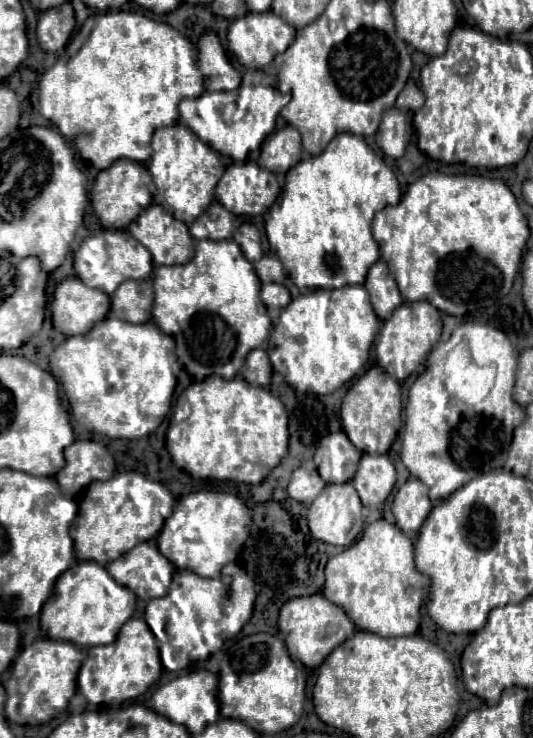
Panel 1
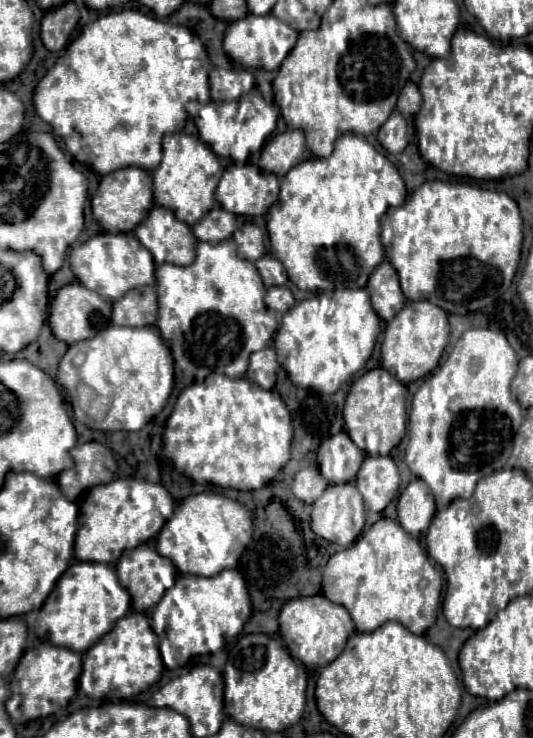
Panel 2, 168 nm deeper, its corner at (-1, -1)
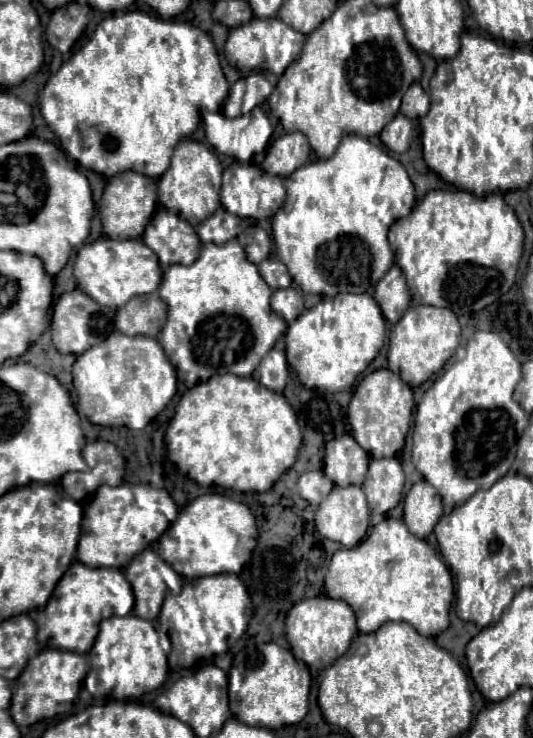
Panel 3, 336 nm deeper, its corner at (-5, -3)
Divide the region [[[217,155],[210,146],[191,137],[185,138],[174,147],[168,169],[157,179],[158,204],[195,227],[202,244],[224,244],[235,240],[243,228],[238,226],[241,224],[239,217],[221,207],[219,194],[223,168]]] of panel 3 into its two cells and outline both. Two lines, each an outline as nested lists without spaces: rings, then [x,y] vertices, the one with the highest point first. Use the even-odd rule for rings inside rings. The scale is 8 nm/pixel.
[[[191,137],[181,140],[174,147],[168,169],[157,179],[158,204],[168,211],[173,211],[191,226],[198,227],[198,224],[221,207],[219,194],[223,168],[217,155],[210,146],[191,139]]]
[[[218,207],[206,220],[198,224],[195,230],[202,244],[224,244],[239,237],[243,226],[238,226],[238,223],[241,224],[239,217],[230,214],[223,207]]]

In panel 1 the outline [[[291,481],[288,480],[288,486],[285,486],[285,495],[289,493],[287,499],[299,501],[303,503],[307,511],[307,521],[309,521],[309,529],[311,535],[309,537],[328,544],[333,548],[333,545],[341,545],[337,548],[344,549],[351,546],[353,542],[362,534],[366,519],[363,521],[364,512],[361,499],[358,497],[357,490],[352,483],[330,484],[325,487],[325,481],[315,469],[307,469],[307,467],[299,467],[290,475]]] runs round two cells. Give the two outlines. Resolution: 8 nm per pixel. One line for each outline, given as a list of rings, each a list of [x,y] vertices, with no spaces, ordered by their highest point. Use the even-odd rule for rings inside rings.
[[[299,467],[290,475],[291,481],[288,480],[288,486],[285,486],[285,495],[289,493],[287,499],[299,501],[304,507],[311,506],[313,500],[323,492],[325,481],[315,469],[307,469],[307,467]]]
[[[350,482],[327,485],[323,488],[323,492],[313,500],[311,506],[306,507],[305,511],[307,511],[309,529],[311,529],[309,537],[328,544],[331,548],[333,545],[341,545],[337,547],[339,549],[351,546],[362,534],[366,523],[366,519],[363,521],[363,515],[361,515],[361,511],[364,512],[361,499]]]

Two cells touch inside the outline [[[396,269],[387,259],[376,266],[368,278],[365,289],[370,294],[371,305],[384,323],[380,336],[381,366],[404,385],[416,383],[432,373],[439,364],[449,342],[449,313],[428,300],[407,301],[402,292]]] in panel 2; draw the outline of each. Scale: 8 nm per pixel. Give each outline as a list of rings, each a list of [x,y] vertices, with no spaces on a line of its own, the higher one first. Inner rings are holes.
[[[387,259],[376,266],[368,278],[365,289],[370,294],[371,305],[383,323],[388,323],[405,305],[396,269]]]
[[[428,300],[405,301],[402,310],[383,324],[382,336],[380,336],[381,366],[390,375],[397,378],[404,385],[410,386],[410,382],[416,383],[432,373],[439,364],[442,353],[449,342],[450,326],[449,313],[443,308],[435,306]]]

